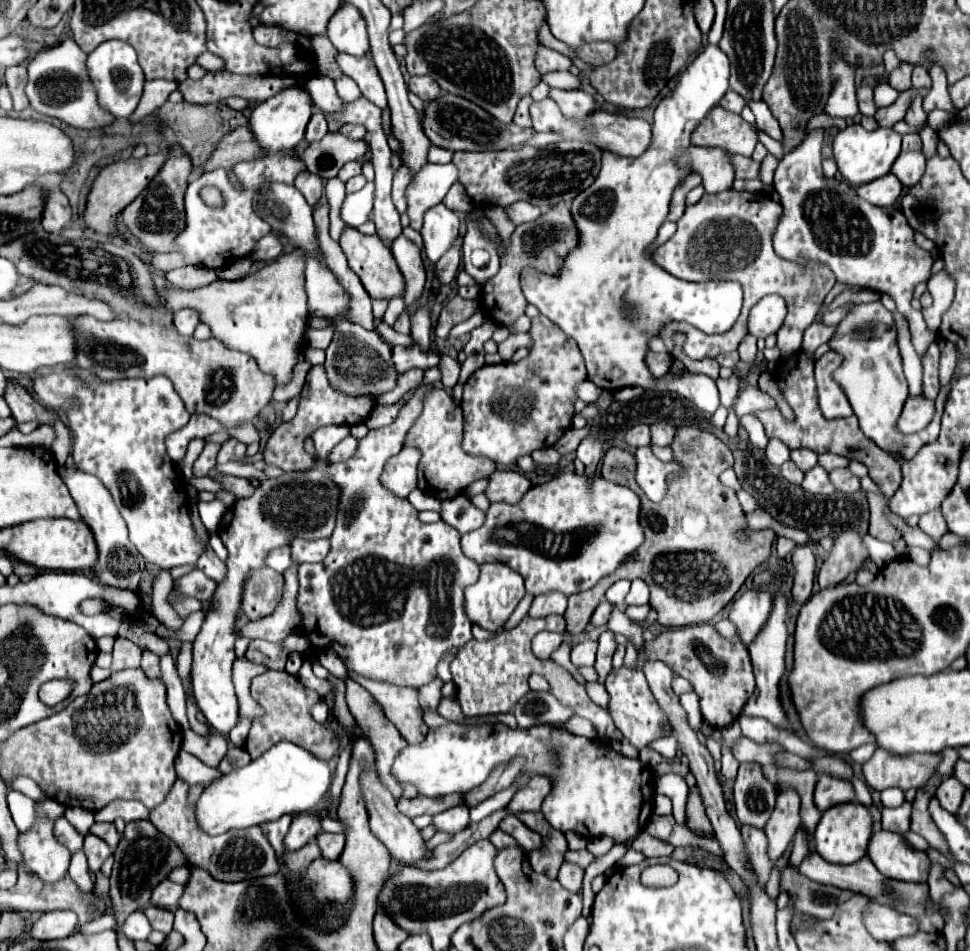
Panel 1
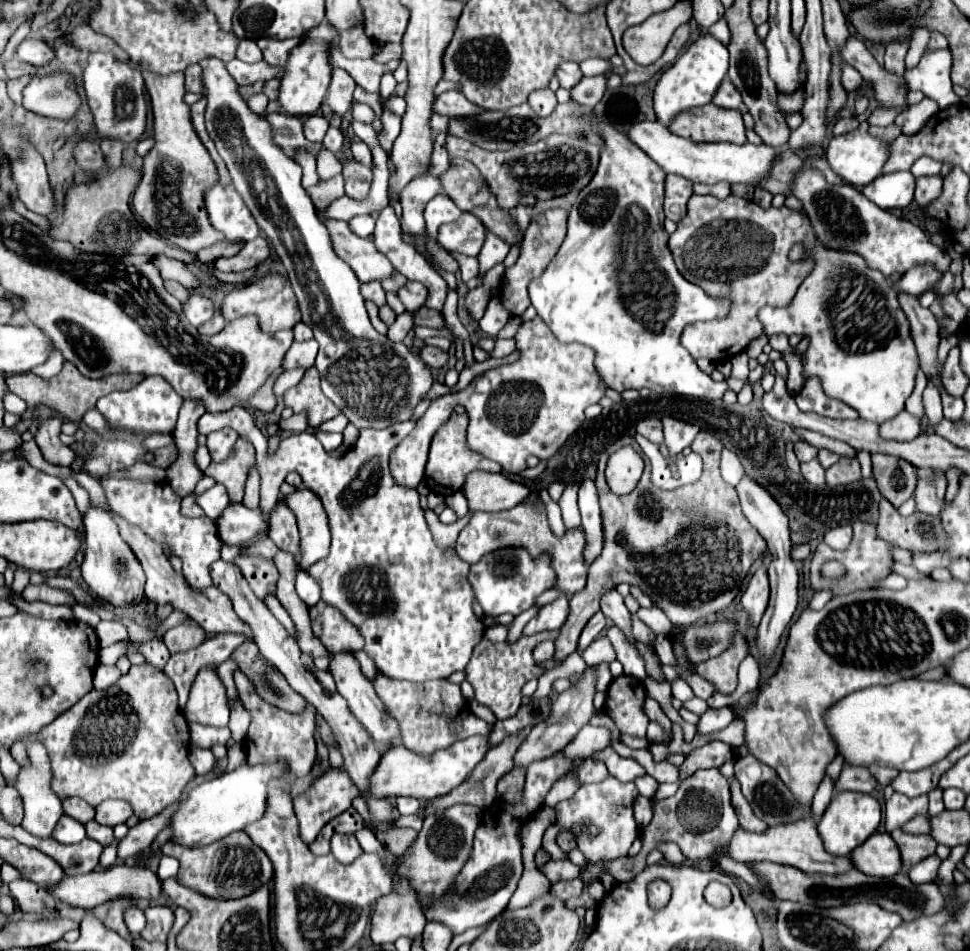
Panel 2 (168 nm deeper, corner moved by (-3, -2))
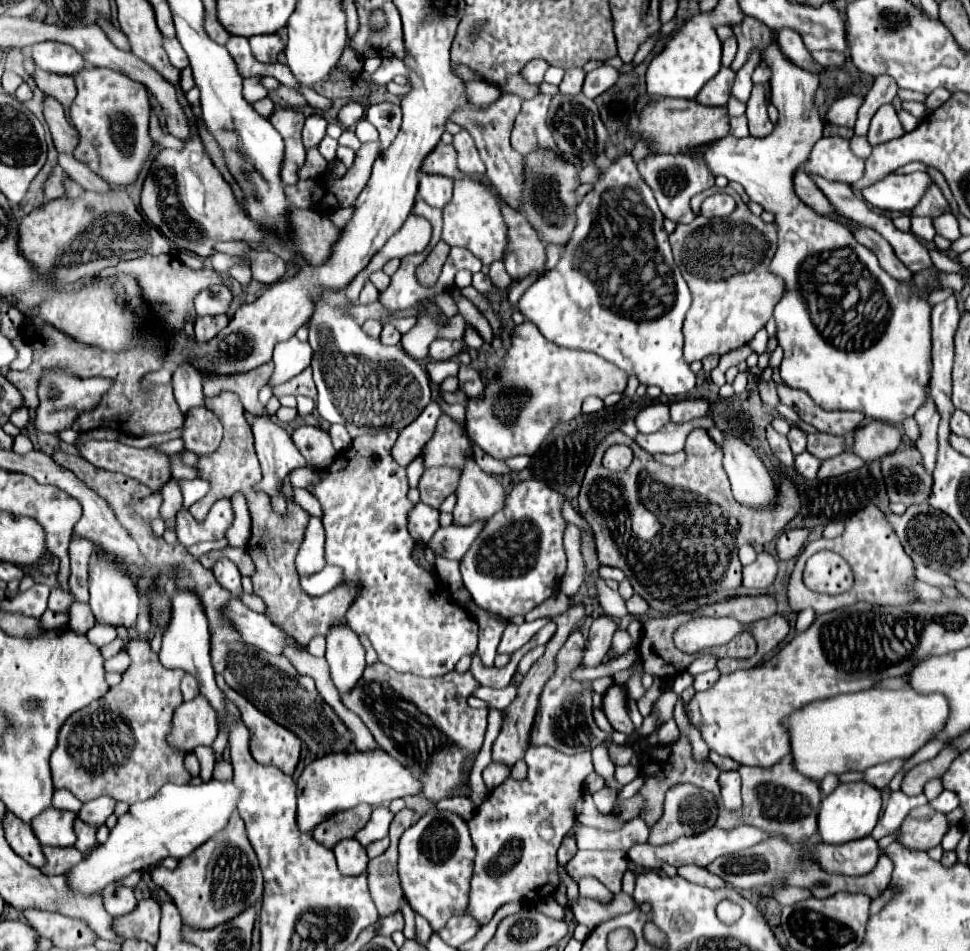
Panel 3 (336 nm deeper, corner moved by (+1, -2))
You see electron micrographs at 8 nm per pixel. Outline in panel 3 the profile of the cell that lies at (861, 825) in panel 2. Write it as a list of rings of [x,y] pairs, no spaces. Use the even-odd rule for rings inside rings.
[[[841,783],[831,795],[821,801],[819,811],[819,835],[821,841],[827,845],[841,845],[855,839],[863,839],[871,835],[881,811],[881,793],[869,783]]]

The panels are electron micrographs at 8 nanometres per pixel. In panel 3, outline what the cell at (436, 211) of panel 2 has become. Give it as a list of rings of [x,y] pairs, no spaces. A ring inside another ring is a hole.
[[[423,175],[419,195],[423,201],[435,209],[443,209],[453,195],[453,189],[449,187],[449,179],[441,179],[435,175]]]

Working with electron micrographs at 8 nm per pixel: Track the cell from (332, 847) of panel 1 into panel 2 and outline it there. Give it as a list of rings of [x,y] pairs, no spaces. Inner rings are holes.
[[[333,835],[331,837],[331,853],[335,855],[335,859],[339,859],[341,863],[353,863],[353,859],[357,859],[363,849],[357,843],[355,835]]]

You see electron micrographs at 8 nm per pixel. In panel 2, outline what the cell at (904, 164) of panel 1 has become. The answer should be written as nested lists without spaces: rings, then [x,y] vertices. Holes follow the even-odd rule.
[[[939,175],[919,177],[917,189],[915,189],[915,201],[919,207],[927,207],[941,195],[941,191],[943,191],[943,179]]]

